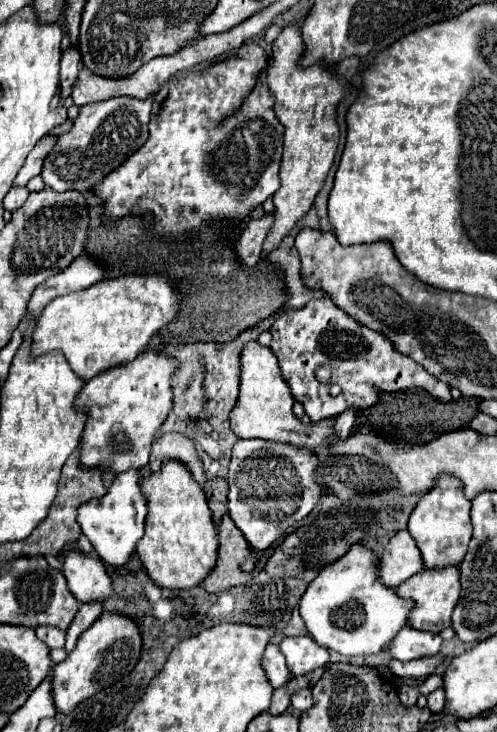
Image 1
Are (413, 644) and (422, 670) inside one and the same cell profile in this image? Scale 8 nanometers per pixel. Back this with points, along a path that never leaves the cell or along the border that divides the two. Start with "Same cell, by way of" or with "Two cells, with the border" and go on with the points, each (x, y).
Two cells, with the border (393, 659), (407, 662), (408, 660), (415, 660), (418, 658), (435, 656), (439, 653)

